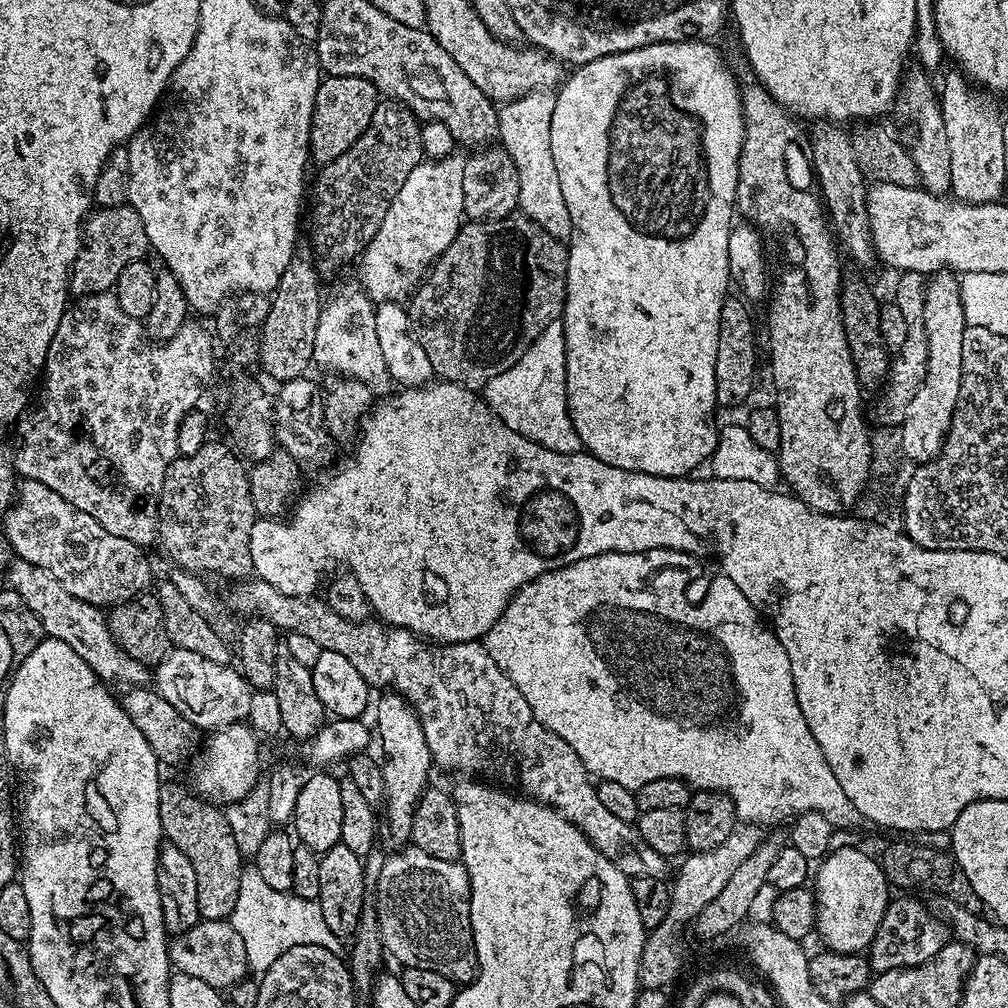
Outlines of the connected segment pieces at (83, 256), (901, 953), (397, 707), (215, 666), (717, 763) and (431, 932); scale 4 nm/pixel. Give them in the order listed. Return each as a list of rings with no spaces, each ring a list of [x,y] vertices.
[[[131,206],[97,207],[84,221],[80,253],[70,269],[71,295],[79,298],[109,291],[122,274],[122,266],[145,259],[149,252],[146,226]]]
[[[909,895],[895,897],[887,906],[884,918],[868,949],[869,967],[875,972],[900,968],[916,968],[932,959],[948,942],[948,928],[936,914]]]
[[[391,694],[392,696],[384,696],[380,701],[375,701],[374,712],[376,708],[376,728],[374,724],[374,732],[380,735],[380,748],[384,751],[384,756],[382,755],[382,767],[384,770],[384,799],[386,801],[386,809],[388,808],[388,832],[396,840],[407,841],[412,835],[412,819],[414,818],[414,810],[416,809],[416,804],[420,801],[420,795],[423,794],[425,788],[429,787],[430,780],[428,780],[428,775],[434,772],[434,761],[432,755],[430,754],[430,746],[426,746],[426,734],[422,734],[422,726],[420,725],[420,720],[416,717],[416,709],[404,699],[403,696],[399,694]]]
[[[177,647],[169,649],[167,655],[154,668],[154,688],[188,719],[197,730],[217,730],[247,721],[253,689],[248,687],[235,667],[219,664],[202,658],[190,650]]]
[[[659,548],[658,550],[650,550],[649,552],[603,552],[594,558],[582,558],[578,562],[574,562],[570,566],[562,566],[559,572],[543,572],[536,580],[531,580],[526,586],[522,586],[515,594],[514,602],[506,606],[506,610],[500,615],[500,623],[498,632],[504,635],[504,657],[499,657],[498,663],[500,669],[514,682],[514,686],[518,686],[518,690],[526,698],[526,702],[530,706],[530,710],[538,718],[538,722],[542,722],[542,726],[546,726],[546,730],[550,730],[554,734],[558,734],[558,738],[562,738],[566,742],[570,742],[570,746],[574,750],[574,754],[578,754],[582,758],[582,762],[587,764],[589,773],[594,774],[595,779],[599,780],[620,780],[620,782],[630,788],[641,788],[646,782],[654,782],[654,778],[678,778],[684,780],[693,789],[707,790],[710,792],[724,792],[734,802],[736,807],[737,821],[743,822],[748,826],[765,826],[771,820],[780,820],[783,816],[787,818],[795,818],[801,812],[813,811],[814,806],[820,806],[824,800],[824,779],[829,779],[830,773],[828,763],[822,754],[822,750],[818,746],[818,742],[814,742],[814,734],[810,734],[810,726],[806,726],[806,718],[802,714],[802,710],[796,701],[796,691],[794,690],[794,678],[790,670],[790,658],[786,658],[786,650],[782,646],[782,642],[772,631],[771,627],[762,619],[755,606],[746,598],[746,594],[742,594],[742,590],[738,590],[738,586],[734,586],[734,582],[730,582],[730,578],[723,574],[716,574],[716,577],[708,584],[708,589],[704,592],[700,604],[691,604],[688,601],[688,587],[692,584],[692,576],[686,569],[691,566],[693,557],[687,552],[675,552],[669,548]]]
[[[404,846],[401,852],[389,855],[382,866],[382,874],[374,885],[380,891],[376,900],[376,921],[380,924],[380,937],[384,951],[404,968],[434,970],[457,985],[470,984],[476,976],[476,948],[472,945],[472,928],[468,925],[470,914],[470,878],[463,863],[442,858],[430,858],[426,850]]]

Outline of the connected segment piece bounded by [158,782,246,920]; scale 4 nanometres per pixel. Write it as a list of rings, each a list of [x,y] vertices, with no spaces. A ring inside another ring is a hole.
[[[161,783],[158,798],[160,831],[163,839],[178,846],[178,850],[190,858],[190,866],[194,866],[194,874],[198,877],[201,920],[228,920],[234,910],[234,902],[238,902],[238,886],[242,886],[246,860],[238,852],[225,809],[195,791],[187,790],[180,784]]]

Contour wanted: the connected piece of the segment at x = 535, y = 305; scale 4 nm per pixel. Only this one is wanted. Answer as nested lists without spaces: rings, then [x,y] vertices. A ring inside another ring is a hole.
[[[513,214],[503,216],[501,220],[468,222],[461,227],[460,233],[454,238],[454,242],[450,242],[450,246],[438,257],[436,263],[431,265],[423,283],[415,289],[414,295],[411,297],[411,300],[413,299],[412,305],[407,305],[406,308],[408,323],[411,331],[415,332],[416,337],[419,338],[422,350],[426,350],[426,358],[430,358],[433,373],[441,381],[449,384],[460,384],[464,388],[473,390],[483,390],[490,382],[490,378],[498,378],[498,374],[502,374],[502,370],[510,370],[510,366],[514,366],[514,362],[518,362],[518,358],[522,358],[522,354],[526,354],[526,350],[538,338],[538,334],[542,334],[542,330],[546,330],[546,326],[550,326],[550,322],[560,320],[563,317],[567,277],[567,247],[561,241],[555,240],[550,234],[546,234],[546,230],[542,230],[542,226],[538,226],[527,216]]]

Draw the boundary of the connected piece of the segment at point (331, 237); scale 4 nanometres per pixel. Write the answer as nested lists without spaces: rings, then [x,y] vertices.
[[[381,99],[376,105],[376,113],[366,126],[364,133],[334,162],[323,165],[319,169],[320,177],[316,185],[311,185],[310,200],[312,196],[312,240],[310,247],[316,262],[316,270],[320,274],[336,272],[348,263],[355,261],[364,249],[378,234],[378,226],[382,226],[382,218],[386,218],[386,210],[390,210],[390,202],[402,190],[402,182],[410,178],[410,170],[418,166],[425,159],[422,138],[420,137],[421,122],[405,104],[397,100]]]

